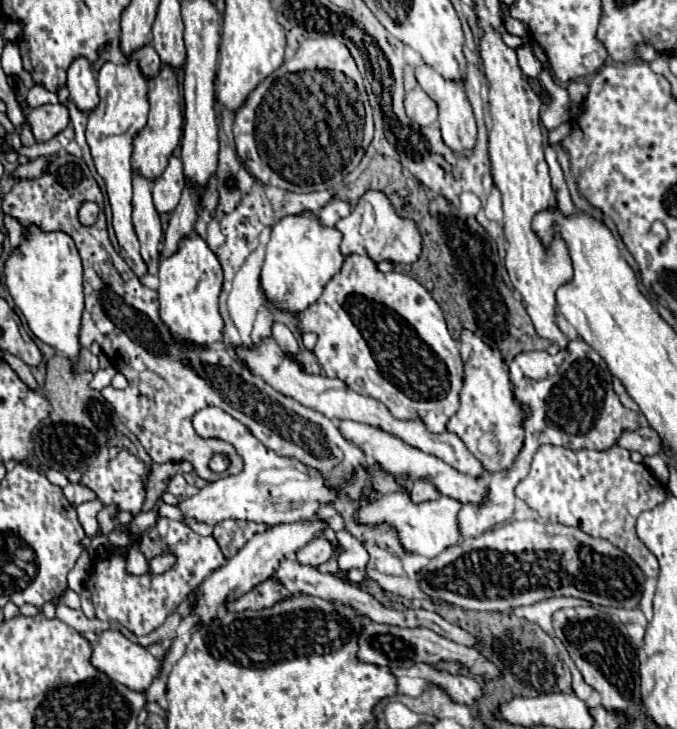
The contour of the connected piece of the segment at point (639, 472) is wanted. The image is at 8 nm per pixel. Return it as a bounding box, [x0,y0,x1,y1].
[516,444,658,578]

